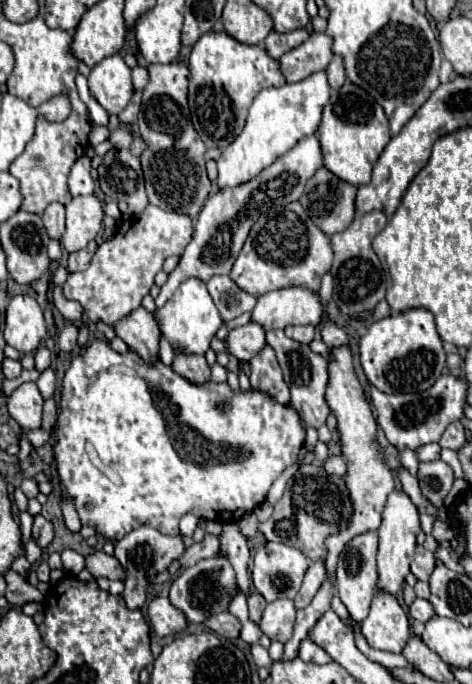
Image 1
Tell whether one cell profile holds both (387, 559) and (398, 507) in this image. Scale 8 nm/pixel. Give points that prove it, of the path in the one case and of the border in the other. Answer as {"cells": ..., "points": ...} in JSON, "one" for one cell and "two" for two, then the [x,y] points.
{"cells":"one","points":[[387,553]]}

